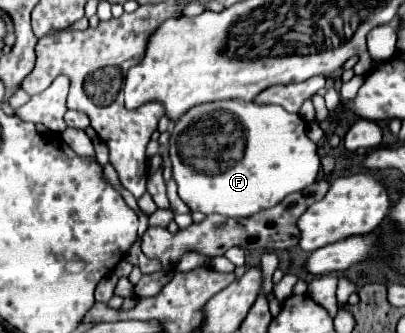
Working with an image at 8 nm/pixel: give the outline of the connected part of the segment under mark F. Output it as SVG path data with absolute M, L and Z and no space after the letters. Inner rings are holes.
M242 101L204 103L184 113L170 137L170 157L172 157L170 161L174 181L178 183L178 195L190 207L190 211L192 213L202 211L206 215L220 213L226 217L248 217L262 209L278 205L286 195L302 191L304 187L314 183L320 169L320 157L316 153L316 145L306 137L306 125L298 115L288 113L278 105L256 105ZM208 135L242 135L242 137L228 145L206 147Z

